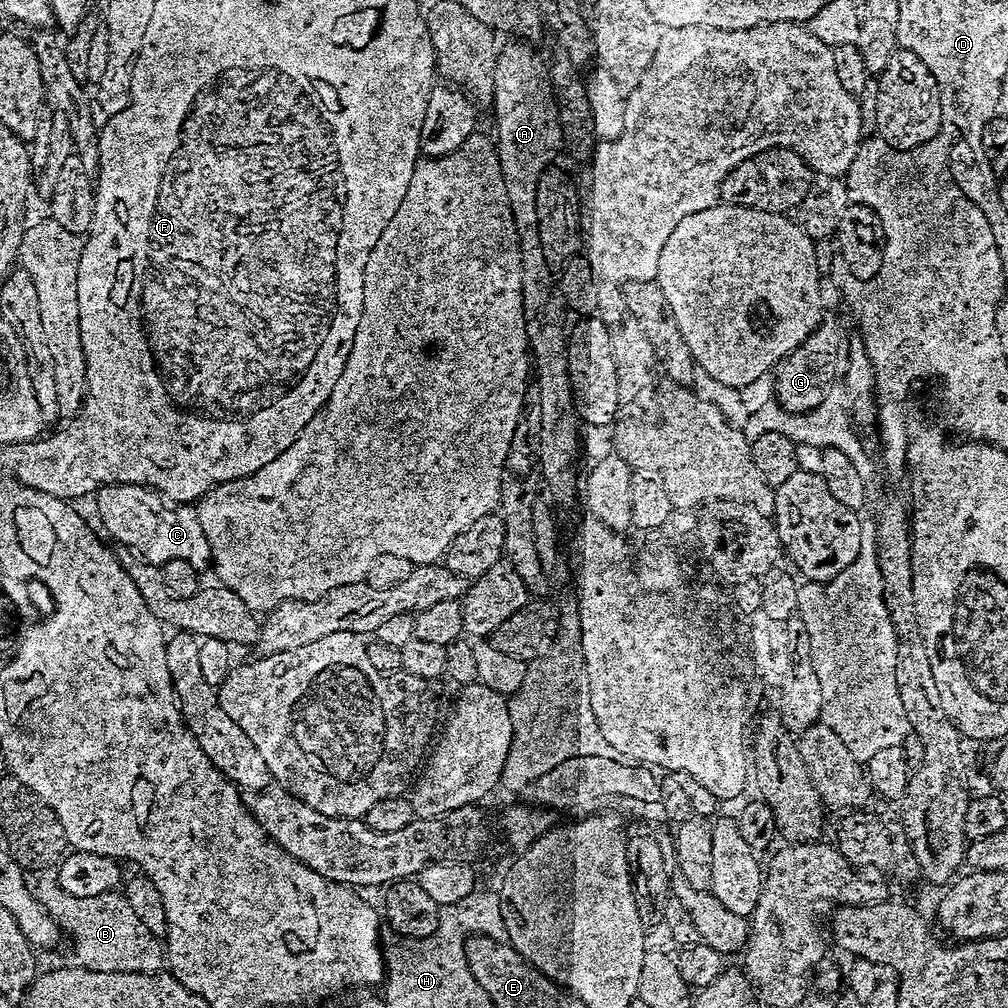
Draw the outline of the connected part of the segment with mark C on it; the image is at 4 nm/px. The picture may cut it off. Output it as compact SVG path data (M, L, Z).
M104 484L94 493L96 500L96 516L102 527L108 531L109 541L117 540L128 552L133 552L137 561L145 564L161 565L166 562L190 562L198 570L207 569L212 562L210 544L206 542L206 534L202 534L202 524L196 517L196 509L192 506L173 506L159 491L138 484Z

